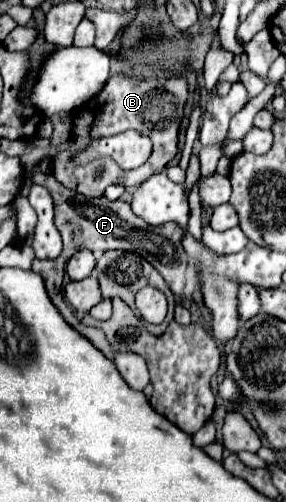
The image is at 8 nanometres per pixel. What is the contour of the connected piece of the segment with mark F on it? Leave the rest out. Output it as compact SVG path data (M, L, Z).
M37 170L37 174L33 176L35 184L45 186L53 200L55 200L55 226L61 232L63 238L63 252L59 258L55 260L33 260L33 270L37 274L43 276L45 280L45 288L47 294L51 298L51 302L57 306L57 310L61 312L61 316L77 330L81 332L85 338L89 338L93 342L93 346L97 346L107 358L111 358L111 346L105 338L105 334L97 328L87 328L83 326L75 316L71 306L65 302L63 294L61 294L61 280L63 280L63 266L65 262L81 248L91 250L91 252L105 252L105 250L129 250L135 252L139 256L143 256L149 264L153 264L153 268L157 268L157 272L165 278L165 282L169 284L169 288L173 290L173 294L183 300L183 288L185 288L185 272L187 272L187 254L181 248L181 238L185 236L185 230L181 230L175 222L165 222L165 226L149 226L143 218L137 218L129 206L129 202L125 200L107 200L105 196L101 198L85 198L69 188L65 188L63 184L59 184L55 180L55 176L43 174L41 170Z

